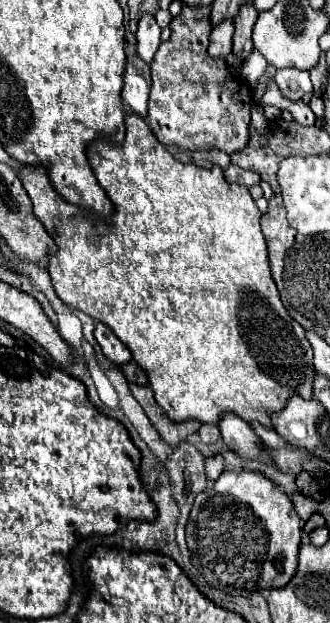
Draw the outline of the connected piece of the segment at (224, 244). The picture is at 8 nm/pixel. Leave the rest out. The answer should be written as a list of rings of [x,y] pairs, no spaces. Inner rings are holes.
[[[134,113],[126,115],[126,139],[122,145],[110,145],[106,141],[92,141],[86,149],[88,153],[88,161],[94,169],[94,175],[100,183],[100,187],[106,191],[106,195],[110,197],[110,201],[114,203],[114,215],[112,219],[108,217],[95,217],[90,211],[85,211],[64,201],[48,183],[48,175],[46,171],[38,171],[34,167],[22,167],[20,179],[22,185],[28,193],[28,197],[34,203],[34,215],[42,221],[42,225],[46,227],[48,235],[56,241],[58,245],[58,253],[50,257],[48,263],[48,273],[52,277],[52,285],[56,295],[72,309],[78,309],[86,315],[90,315],[92,319],[98,319],[100,323],[108,325],[114,335],[126,343],[126,347],[130,347],[132,359],[138,363],[140,369],[146,371],[148,375],[148,383],[156,395],[158,405],[166,411],[166,415],[176,421],[182,423],[186,419],[198,419],[200,423],[210,423],[216,425],[224,413],[234,413],[238,417],[242,417],[248,423],[260,423],[266,429],[272,429],[272,413],[278,413],[282,407],[286,407],[288,399],[292,395],[300,395],[302,399],[310,399],[312,391],[314,391],[314,363],[312,363],[312,351],[310,351],[310,341],[306,339],[306,331],[302,329],[300,323],[296,323],[290,313],[286,311],[286,307],[280,301],[276,283],[270,275],[270,261],[268,261],[268,247],[266,247],[266,239],[262,235],[260,229],[260,217],[262,213],[258,211],[250,191],[244,185],[228,185],[224,179],[224,171],[220,167],[212,167],[212,169],[202,169],[194,163],[180,163],[176,161],[164,147],[162,143],[158,143],[158,139],[154,137],[154,133],[150,131],[150,127],[146,125],[144,119],[140,119]]]

